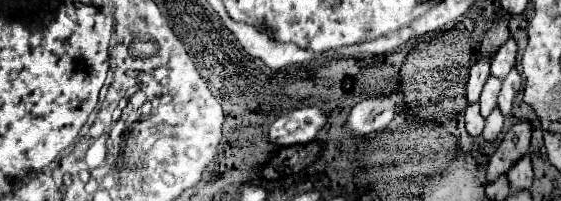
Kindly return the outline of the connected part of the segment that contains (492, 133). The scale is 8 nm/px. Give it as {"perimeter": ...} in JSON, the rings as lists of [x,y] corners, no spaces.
{"perimeter":[[[495,108],[491,114],[489,114],[489,118],[485,120],[485,130],[483,130],[483,136],[485,136],[485,140],[495,140],[499,134],[501,134],[501,130],[503,130],[503,114],[501,114],[501,110],[499,108]]]}

